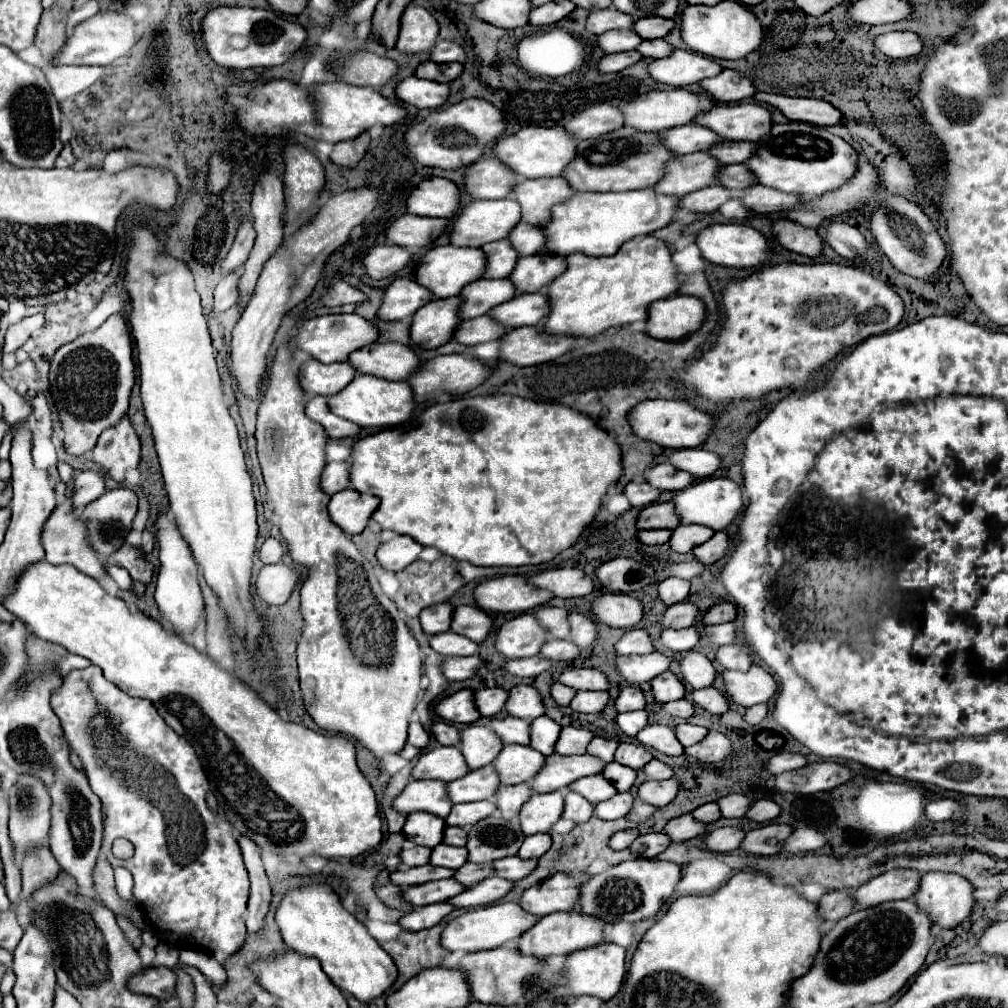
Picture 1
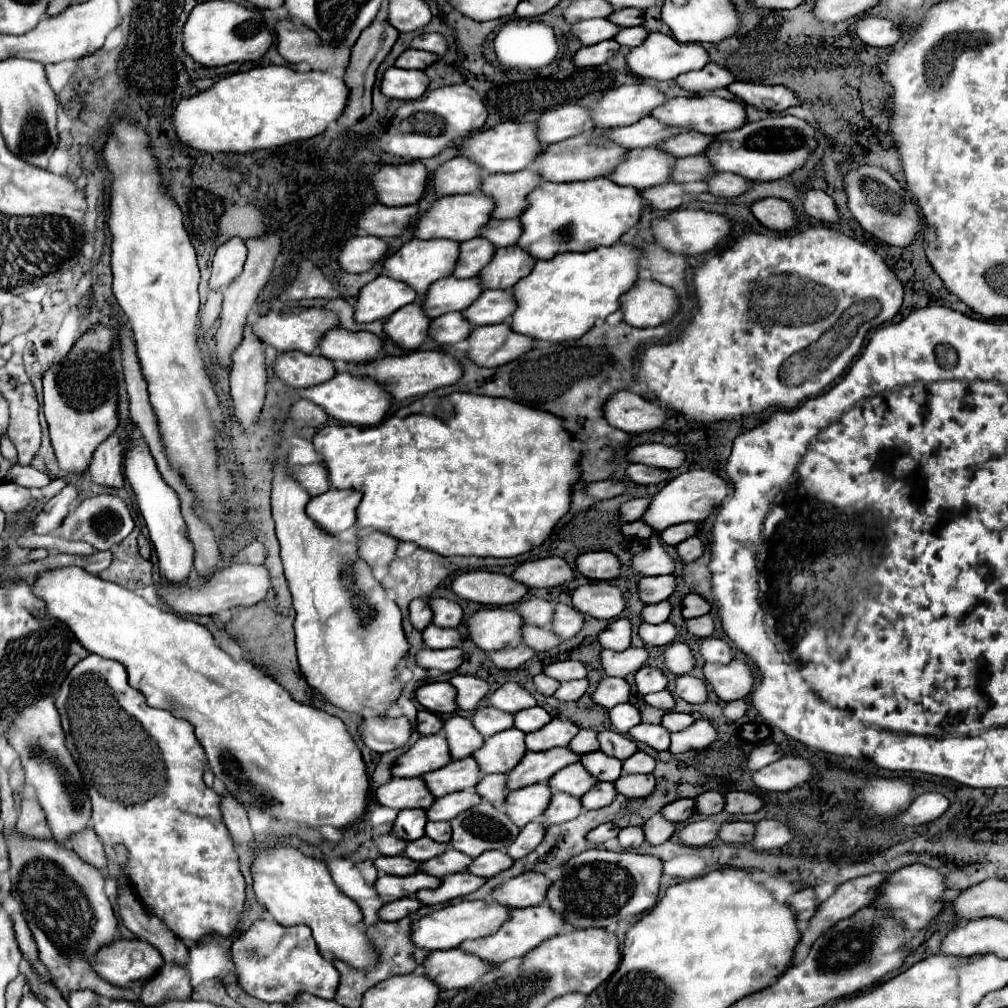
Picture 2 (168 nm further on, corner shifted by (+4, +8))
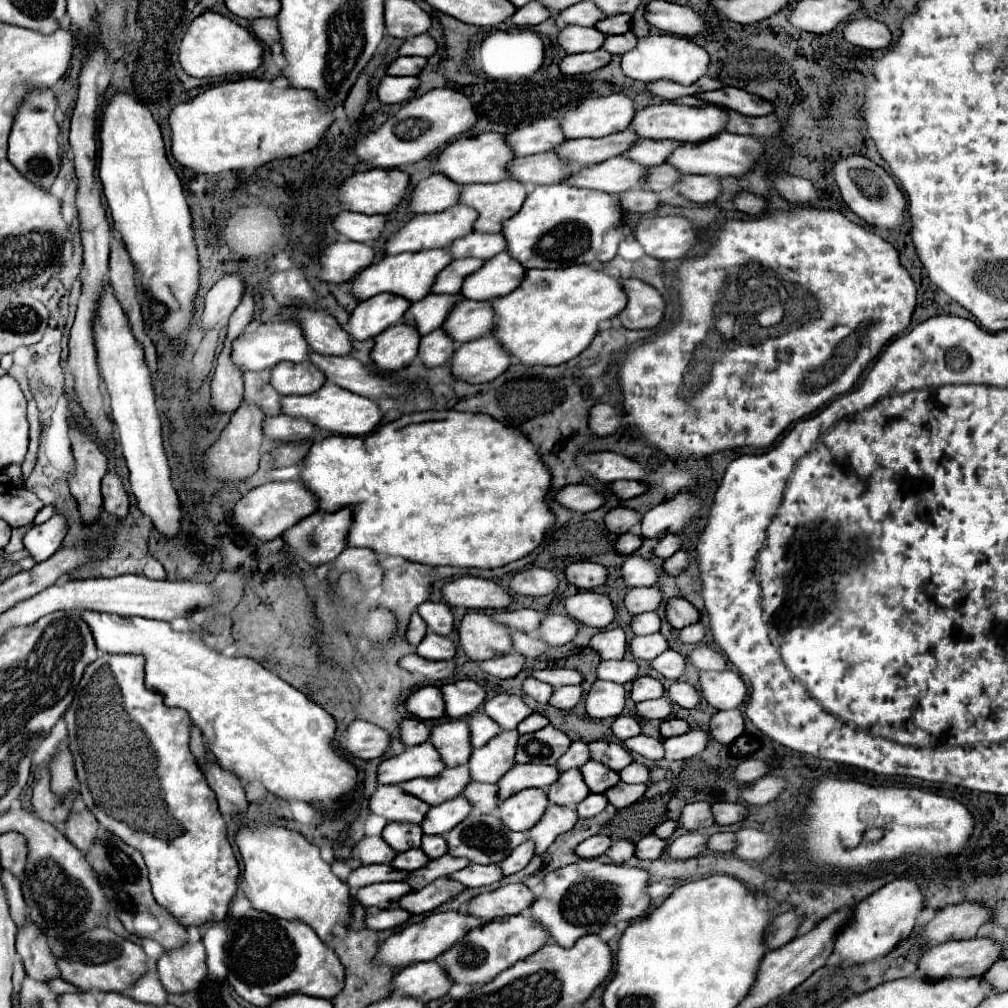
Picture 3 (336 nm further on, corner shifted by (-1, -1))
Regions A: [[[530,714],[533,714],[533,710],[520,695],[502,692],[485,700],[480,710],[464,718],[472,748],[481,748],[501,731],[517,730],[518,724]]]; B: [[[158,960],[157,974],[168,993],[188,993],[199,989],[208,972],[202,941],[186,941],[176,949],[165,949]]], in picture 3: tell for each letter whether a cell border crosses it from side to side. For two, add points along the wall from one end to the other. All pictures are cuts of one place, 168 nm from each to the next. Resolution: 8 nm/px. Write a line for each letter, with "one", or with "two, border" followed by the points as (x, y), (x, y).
A: two, border (480, 709), (491, 719), (501, 730)
B: one

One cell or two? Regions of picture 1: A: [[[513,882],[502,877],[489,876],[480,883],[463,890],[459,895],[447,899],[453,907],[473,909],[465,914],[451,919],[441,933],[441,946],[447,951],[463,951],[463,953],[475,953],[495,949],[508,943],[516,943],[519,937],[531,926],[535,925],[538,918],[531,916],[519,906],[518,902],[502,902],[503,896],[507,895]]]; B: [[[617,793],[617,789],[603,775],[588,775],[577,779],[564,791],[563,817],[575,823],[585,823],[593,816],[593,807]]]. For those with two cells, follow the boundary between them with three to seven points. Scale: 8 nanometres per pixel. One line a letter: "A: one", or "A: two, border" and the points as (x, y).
A: two, border (500, 901), (486, 905), (472, 908)
B: two, border (565, 791), (576, 792), (594, 805)

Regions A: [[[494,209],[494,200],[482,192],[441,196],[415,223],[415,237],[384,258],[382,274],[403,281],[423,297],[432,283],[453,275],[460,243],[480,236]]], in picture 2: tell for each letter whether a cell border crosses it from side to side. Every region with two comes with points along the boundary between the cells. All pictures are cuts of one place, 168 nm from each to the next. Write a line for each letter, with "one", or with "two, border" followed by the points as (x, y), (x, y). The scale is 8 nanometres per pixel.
A: two, border (415, 236), (419, 238), (424, 236), (441, 237), (456, 240), (459, 243)

